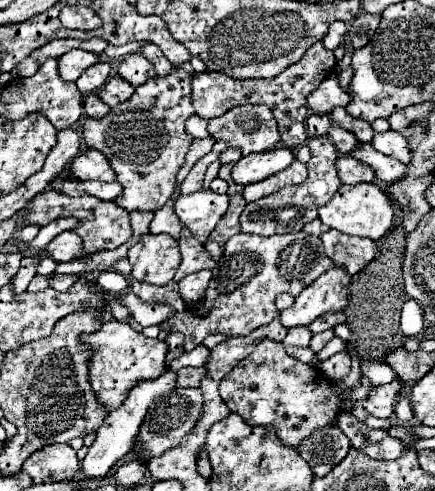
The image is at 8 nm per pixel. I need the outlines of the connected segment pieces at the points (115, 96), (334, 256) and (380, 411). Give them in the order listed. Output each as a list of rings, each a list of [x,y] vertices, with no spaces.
[[[113,76],[105,82],[105,86],[97,92],[97,96],[107,104],[107,106],[117,106],[119,102],[125,102],[131,98],[135,88],[125,82],[121,76]]]
[[[327,230],[319,238],[323,240],[327,256],[351,276],[367,266],[375,256],[375,242],[369,238],[349,236],[339,230]]]
[[[395,378],[393,382],[389,382],[385,386],[371,388],[371,392],[367,396],[367,404],[363,404],[365,410],[377,418],[391,418],[403,388],[405,388],[405,382],[399,378]]]

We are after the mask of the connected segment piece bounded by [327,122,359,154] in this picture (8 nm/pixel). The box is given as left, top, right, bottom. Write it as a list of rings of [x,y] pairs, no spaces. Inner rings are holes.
[[[335,122],[331,124],[331,128],[329,128],[327,136],[333,140],[333,144],[337,146],[337,150],[339,150],[341,154],[351,154],[351,152],[359,146],[359,142],[355,140],[355,136],[353,136],[351,132],[347,132],[347,130],[339,128]]]

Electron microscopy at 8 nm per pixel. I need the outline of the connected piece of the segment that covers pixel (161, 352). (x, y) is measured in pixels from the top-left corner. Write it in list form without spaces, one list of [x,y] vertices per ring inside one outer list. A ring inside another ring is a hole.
[[[107,322],[97,332],[83,334],[81,340],[93,352],[89,360],[89,384],[107,412],[119,408],[123,398],[127,398],[127,390],[131,390],[139,380],[153,380],[167,368],[167,344],[157,338],[147,338],[143,332],[135,332],[125,322]]]

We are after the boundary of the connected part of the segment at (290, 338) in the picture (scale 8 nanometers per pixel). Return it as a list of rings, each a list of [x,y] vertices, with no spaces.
[[[297,326],[297,328],[291,328],[283,340],[285,346],[299,346],[299,348],[307,348],[309,346],[309,340],[311,340],[311,330],[305,328],[305,326]]]

